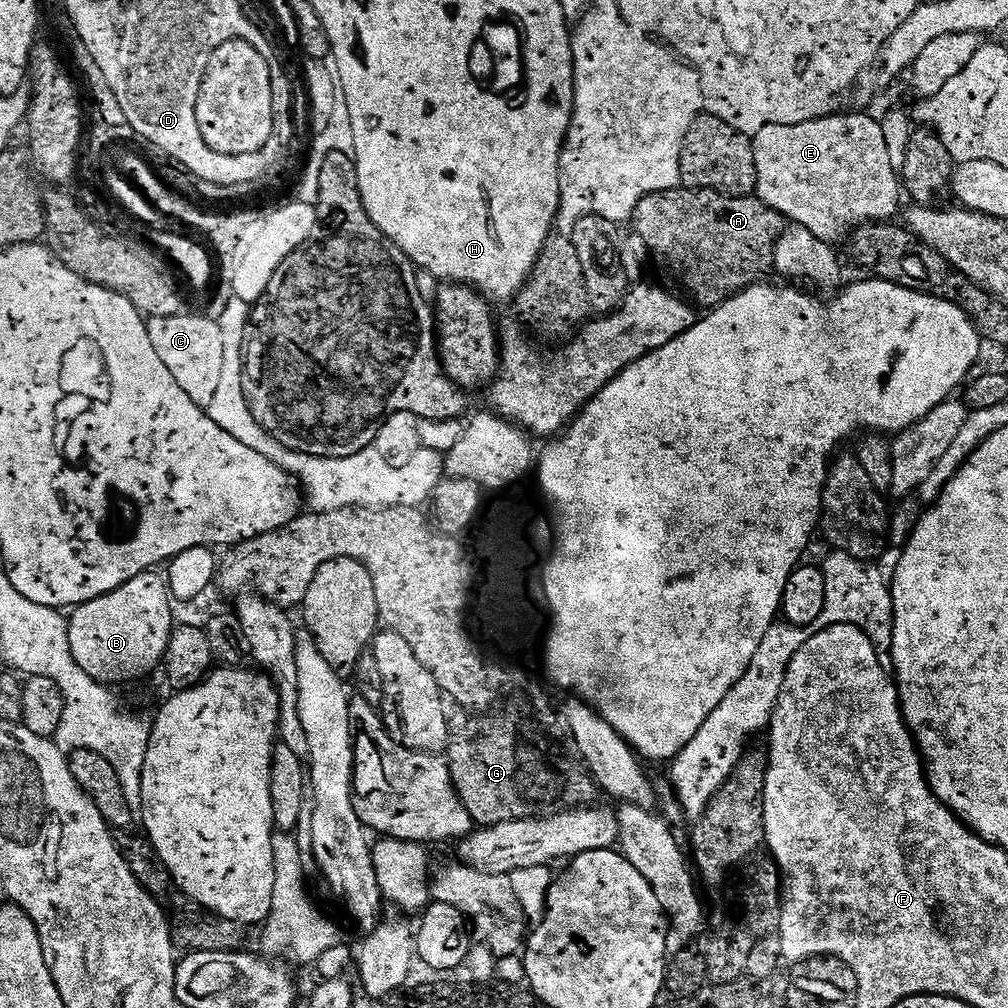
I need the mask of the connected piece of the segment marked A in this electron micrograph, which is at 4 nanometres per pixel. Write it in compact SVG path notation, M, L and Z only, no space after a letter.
M681 186L642 198L632 212L630 227L635 236L646 242L653 261L657 260L676 276L684 276L684 288L689 292L687 295L697 305L700 303L707 310L715 310L739 292L752 287L767 268L769 271L773 267L772 252L776 248L776 240L784 233L786 221L755 195L727 196L709 188Z

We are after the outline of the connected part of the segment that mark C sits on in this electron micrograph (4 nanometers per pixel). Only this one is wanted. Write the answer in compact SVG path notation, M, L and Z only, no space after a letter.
M157 316L147 317L150 342L154 342L154 350L158 358L166 365L166 370L174 374L174 382L190 394L190 402L207 410L210 402L214 402L214 394L222 379L222 330L219 319L208 316Z

